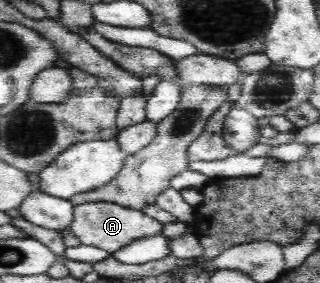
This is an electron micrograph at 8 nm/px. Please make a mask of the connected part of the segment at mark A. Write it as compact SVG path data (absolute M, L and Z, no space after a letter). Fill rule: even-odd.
M95 202L76 207L74 216L75 220L69 231L75 233L83 244L98 246L109 254L113 254L133 242L142 241L143 238L163 235L164 223L141 210L129 209L111 202Z

